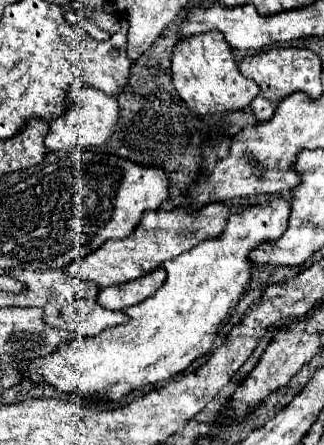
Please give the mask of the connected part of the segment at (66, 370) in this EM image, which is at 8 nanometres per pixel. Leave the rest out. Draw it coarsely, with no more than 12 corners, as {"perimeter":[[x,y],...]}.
{"perimeter":[[284,197],[244,205],[164,261],[128,323],[28,363],[64,393],[118,401],[210,353],[282,237]]}

